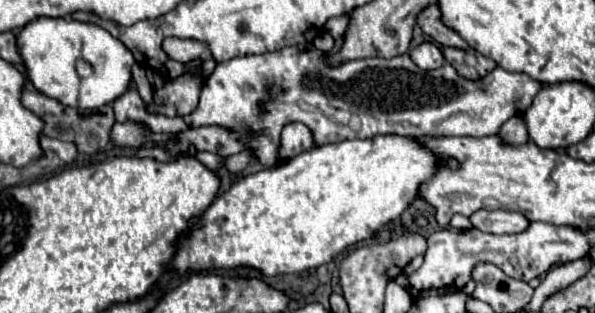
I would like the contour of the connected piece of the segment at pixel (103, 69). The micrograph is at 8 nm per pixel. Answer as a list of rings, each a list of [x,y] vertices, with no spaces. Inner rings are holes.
[[[36,18],[18,34],[18,48],[34,86],[66,106],[94,110],[112,104],[126,94],[132,80],[134,56],[98,24],[70,18]]]

